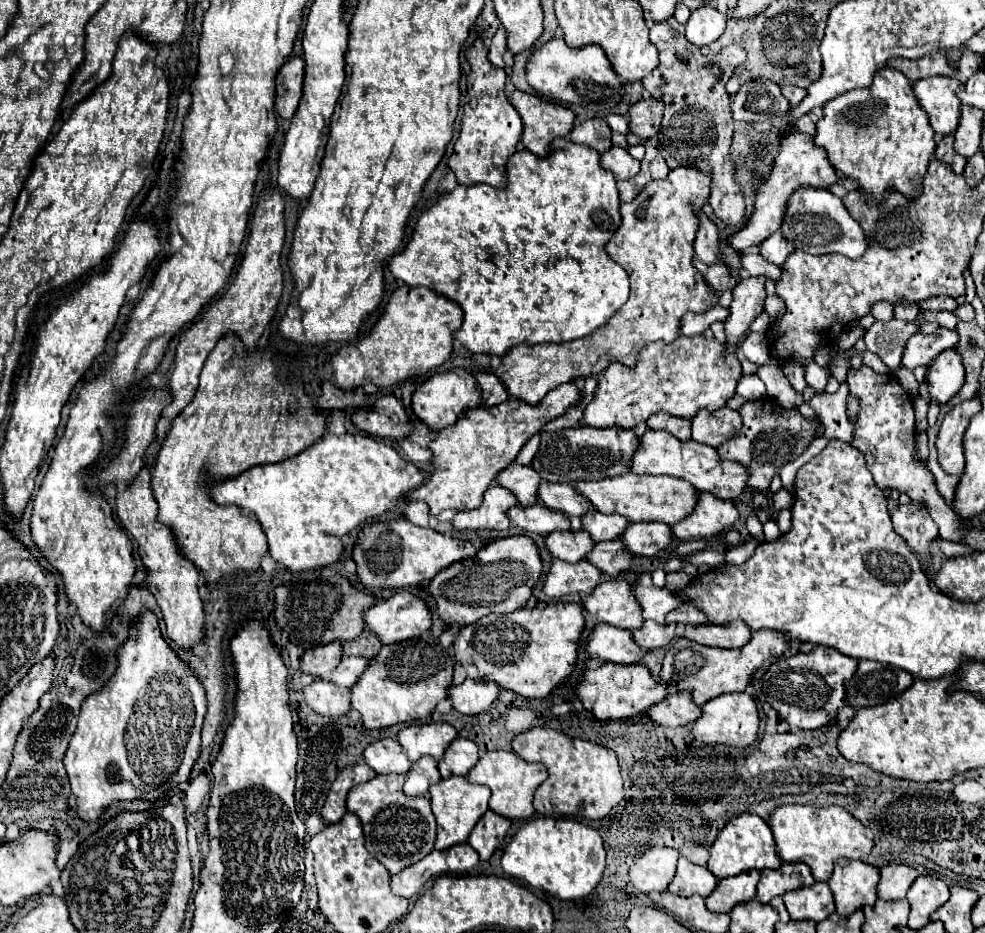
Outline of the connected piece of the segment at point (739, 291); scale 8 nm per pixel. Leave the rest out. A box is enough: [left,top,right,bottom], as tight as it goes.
[726,274,766,352]

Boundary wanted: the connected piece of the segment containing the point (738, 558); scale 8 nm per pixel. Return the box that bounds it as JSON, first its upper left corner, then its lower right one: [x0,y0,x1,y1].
[724,540,758,566]

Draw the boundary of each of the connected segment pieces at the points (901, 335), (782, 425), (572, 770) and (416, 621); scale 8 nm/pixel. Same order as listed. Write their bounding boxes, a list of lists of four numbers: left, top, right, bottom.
[[864,320,918,372],[718,396,822,490],[512,728,624,820],[364,590,432,644]]

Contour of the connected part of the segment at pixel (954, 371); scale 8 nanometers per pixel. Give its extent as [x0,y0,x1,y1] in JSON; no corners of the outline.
[928,350,964,404]

